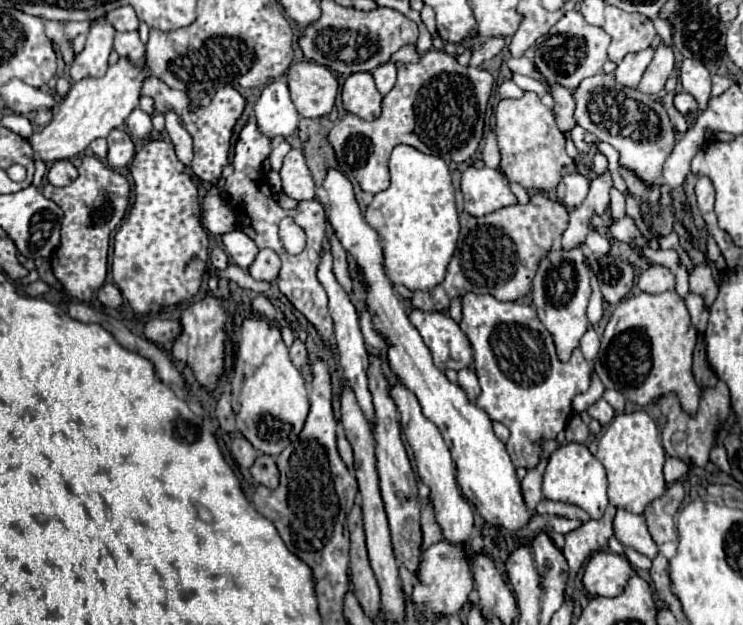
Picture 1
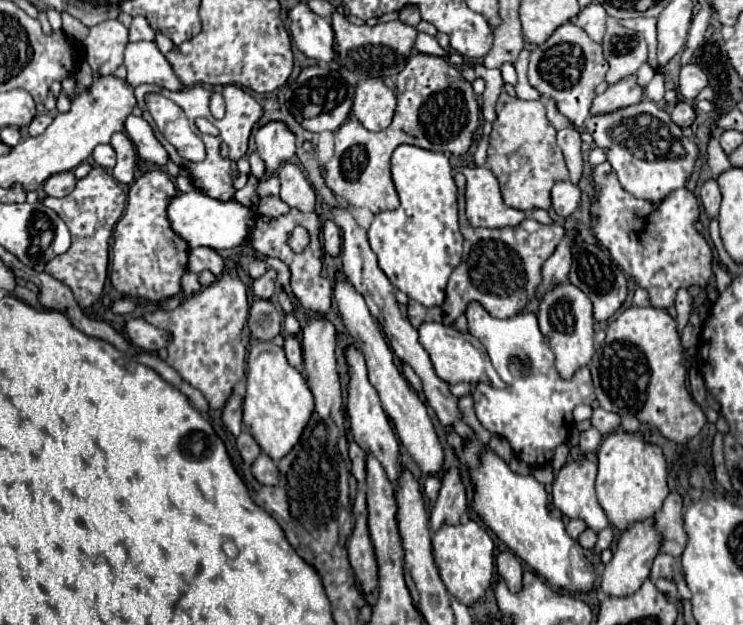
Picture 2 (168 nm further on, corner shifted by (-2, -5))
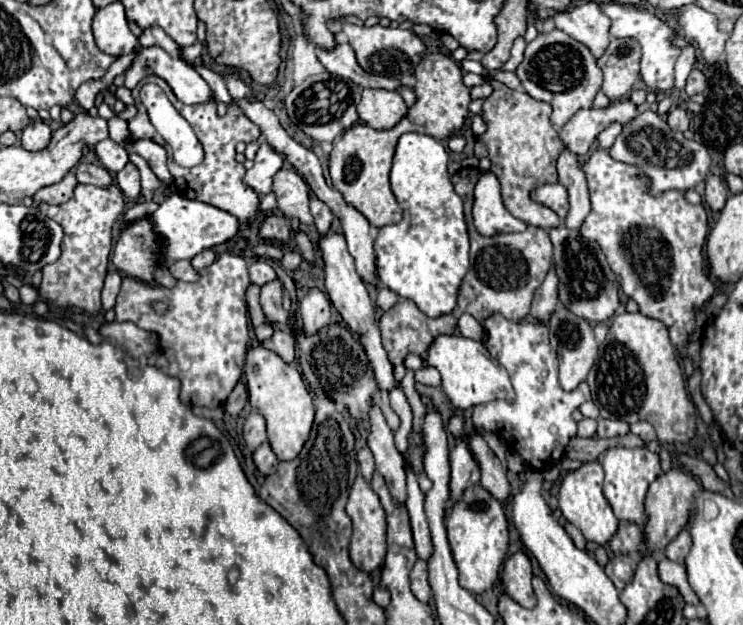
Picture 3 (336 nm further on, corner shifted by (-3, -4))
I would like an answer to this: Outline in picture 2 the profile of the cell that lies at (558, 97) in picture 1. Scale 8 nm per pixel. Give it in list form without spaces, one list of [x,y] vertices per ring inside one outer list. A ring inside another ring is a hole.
[[[566,127],[558,131],[558,147],[562,149],[564,157],[566,157],[566,165],[570,171],[570,179],[572,183],[578,183],[580,175],[582,175],[582,155],[580,155],[580,133],[574,127]]]

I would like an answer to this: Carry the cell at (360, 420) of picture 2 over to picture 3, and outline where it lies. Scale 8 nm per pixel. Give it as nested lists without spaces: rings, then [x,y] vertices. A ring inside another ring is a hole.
[[[377,406],[371,408],[371,430],[367,444],[375,456],[377,472],[385,478],[385,484],[397,504],[405,504],[407,500],[407,484],[405,484],[405,468],[403,456],[395,446],[393,432],[389,430],[381,410]]]

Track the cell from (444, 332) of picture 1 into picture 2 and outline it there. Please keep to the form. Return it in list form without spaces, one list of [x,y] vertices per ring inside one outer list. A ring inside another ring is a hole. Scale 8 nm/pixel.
[[[422,323],[418,327],[418,339],[420,339],[420,345],[428,351],[436,375],[440,375],[440,379],[444,379],[448,385],[456,385],[462,381],[476,385],[480,381],[484,381],[498,389],[507,387],[504,381],[498,377],[498,373],[494,371],[482,343],[476,337],[472,337],[470,333],[460,333],[454,327],[446,327],[442,323]]]

